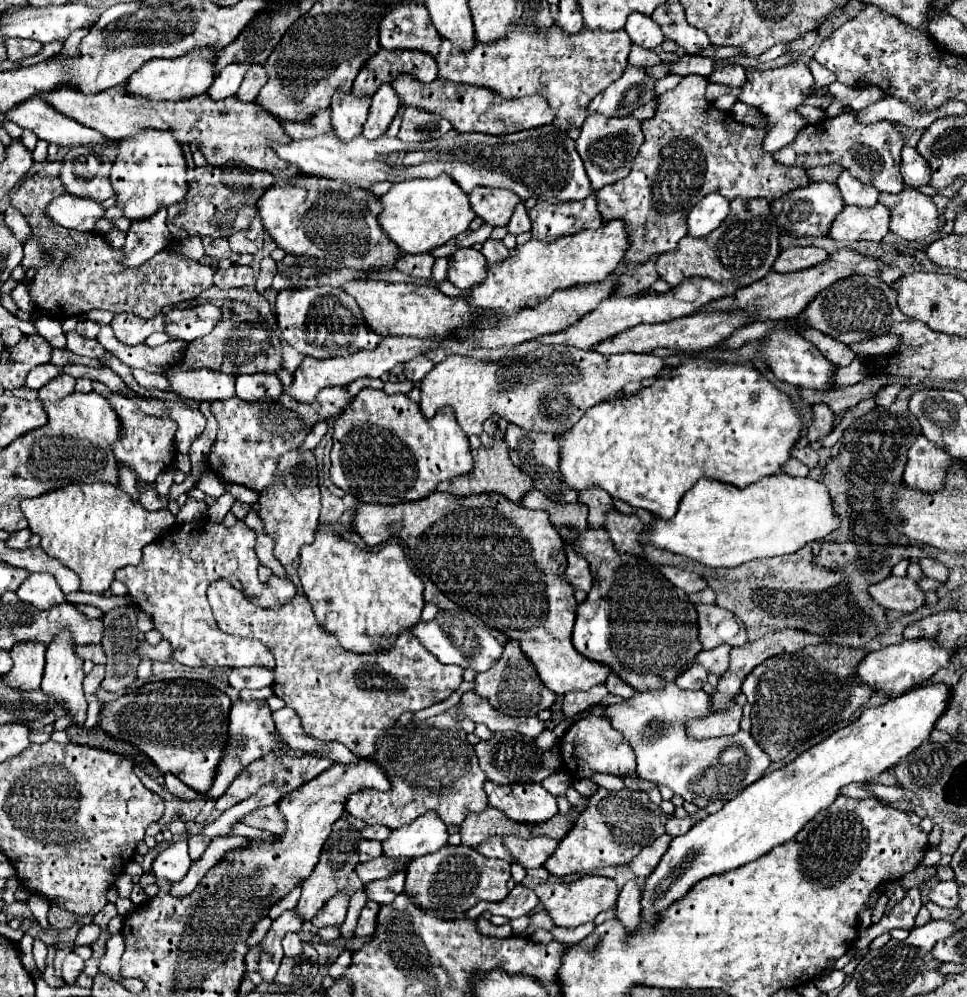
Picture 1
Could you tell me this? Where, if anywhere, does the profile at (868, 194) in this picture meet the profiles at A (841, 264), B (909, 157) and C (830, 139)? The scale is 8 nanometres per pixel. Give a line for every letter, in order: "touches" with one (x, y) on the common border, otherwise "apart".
A: apart
B: apart
C: touches (862, 181)

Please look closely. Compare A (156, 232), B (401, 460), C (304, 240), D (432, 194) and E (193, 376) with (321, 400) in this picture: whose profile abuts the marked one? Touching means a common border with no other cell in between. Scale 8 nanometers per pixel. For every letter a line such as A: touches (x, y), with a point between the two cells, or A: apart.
A: apart
B: touches (343, 410)
C: apart
D: apart
E: touches (223, 399)

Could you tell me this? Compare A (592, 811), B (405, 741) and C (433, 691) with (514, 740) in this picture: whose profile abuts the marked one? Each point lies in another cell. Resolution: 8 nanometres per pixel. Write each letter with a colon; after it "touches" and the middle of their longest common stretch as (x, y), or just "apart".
A: apart
B: touches (478, 762)
C: apart

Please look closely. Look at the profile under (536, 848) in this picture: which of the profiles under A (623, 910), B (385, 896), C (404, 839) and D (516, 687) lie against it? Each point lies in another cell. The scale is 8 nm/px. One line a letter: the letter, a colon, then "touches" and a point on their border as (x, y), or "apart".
A: apart
B: apart
C: apart
D: apart

